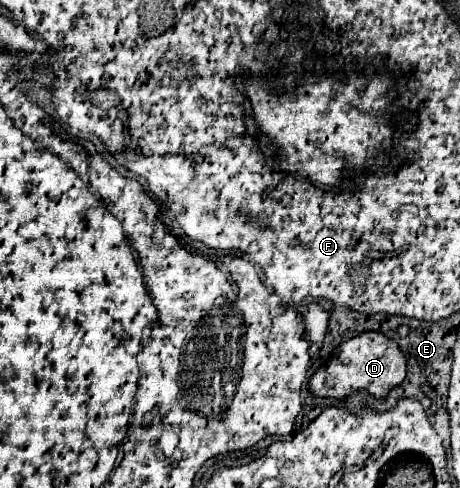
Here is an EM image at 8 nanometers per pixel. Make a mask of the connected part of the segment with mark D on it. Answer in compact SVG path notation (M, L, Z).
M368 331L342 343L332 353L330 361L312 375L308 389L316 397L332 397L340 401L356 391L368 391L372 397L380 399L386 397L390 389L398 387L404 381L404 377L406 377L406 357L396 345L396 341L388 339L382 333Z

